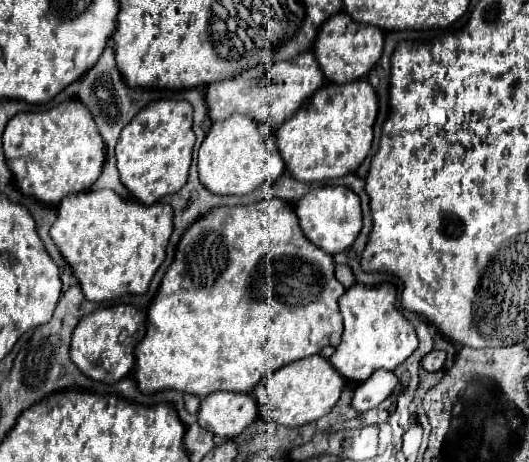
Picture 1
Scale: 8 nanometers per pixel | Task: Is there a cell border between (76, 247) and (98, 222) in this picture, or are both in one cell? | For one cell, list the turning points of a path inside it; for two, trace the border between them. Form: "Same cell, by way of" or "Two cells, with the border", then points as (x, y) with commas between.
Same cell, by way of (76, 244), (94, 230)

